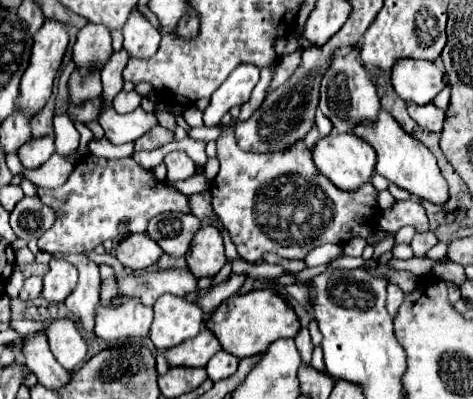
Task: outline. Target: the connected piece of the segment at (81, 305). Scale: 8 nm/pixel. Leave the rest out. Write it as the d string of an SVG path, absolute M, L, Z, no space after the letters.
M60 255L64 261L70 261L78 269L78 285L68 295L64 305L74 315L74 319L82 325L88 335L94 335L94 319L96 319L96 303L100 301L102 279L98 275L98 265L92 263L86 255Z

